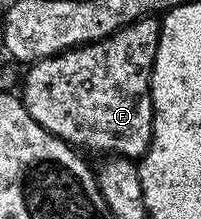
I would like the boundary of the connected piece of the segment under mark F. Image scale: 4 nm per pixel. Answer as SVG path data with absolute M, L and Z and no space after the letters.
M156 17L140 18L116 30L110 38L91 42L88 46L76 46L32 63L26 69L29 71L25 74L25 87L19 90L27 112L31 112L31 120L82 151L94 150L100 156L140 159L149 151L149 141L153 139L151 76L160 35L161 23Z

